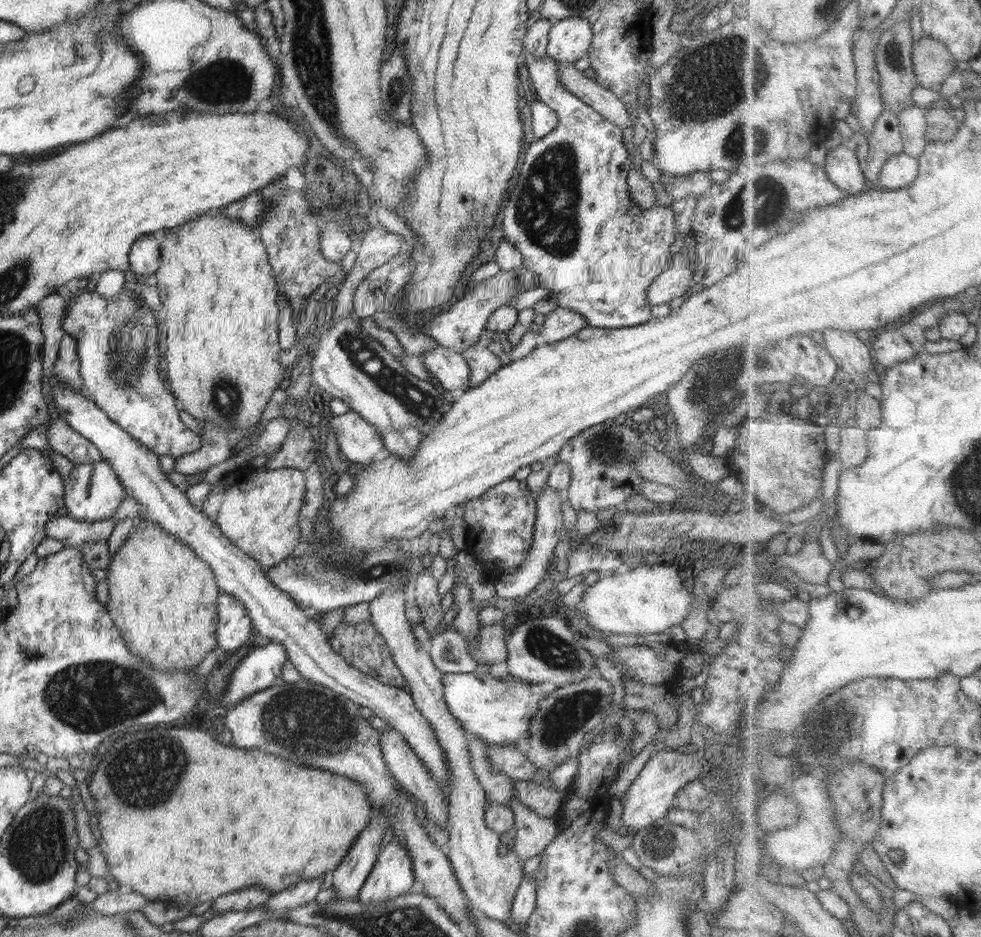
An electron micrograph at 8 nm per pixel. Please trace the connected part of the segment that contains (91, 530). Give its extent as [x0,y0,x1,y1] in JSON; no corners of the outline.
[46,512,114,549]

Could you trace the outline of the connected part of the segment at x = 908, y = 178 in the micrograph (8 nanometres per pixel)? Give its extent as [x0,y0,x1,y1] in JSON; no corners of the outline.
[882,150,921,190]

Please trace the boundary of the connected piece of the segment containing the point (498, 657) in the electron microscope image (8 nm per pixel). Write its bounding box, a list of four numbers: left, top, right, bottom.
[469,621,508,665]

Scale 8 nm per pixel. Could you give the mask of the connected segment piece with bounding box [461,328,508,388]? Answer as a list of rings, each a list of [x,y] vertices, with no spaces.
[[[486,328],[471,349],[461,352],[464,360],[468,363],[468,367],[470,367],[470,382],[468,382],[468,387],[474,388],[480,385],[502,367],[501,358],[490,352],[488,343],[490,339],[498,339],[501,342],[503,350],[506,350],[508,346],[505,336],[505,333]]]

